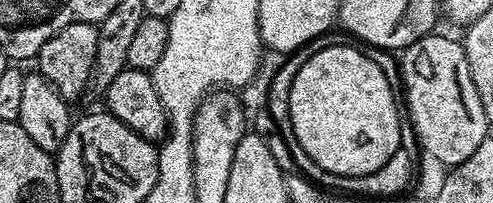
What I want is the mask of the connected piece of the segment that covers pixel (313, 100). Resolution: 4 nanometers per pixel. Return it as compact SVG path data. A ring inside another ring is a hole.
M350 44L322 48L320 52L315 52L310 60L306 60L302 64L302 68L298 69L298 74L294 77L293 87L290 88L290 124L294 128L294 136L298 136L298 143L302 144L303 151L306 152L307 156L310 156L311 160L314 160L314 164L318 164L318 168L336 174L340 178L370 176L370 172L378 172L378 168L386 165L402 148L402 142L400 142L400 110L396 107L397 91L390 88L390 80L386 80L386 72L382 72L382 68L378 68L378 64L374 64L374 60L370 60L363 49L360 50L355 50Z

